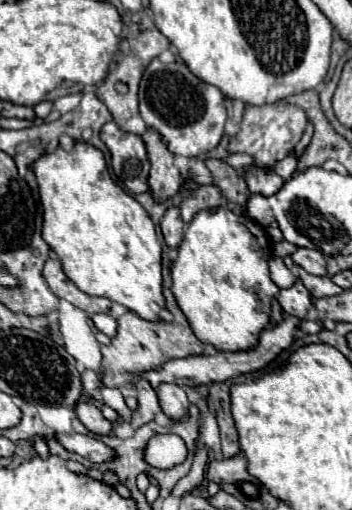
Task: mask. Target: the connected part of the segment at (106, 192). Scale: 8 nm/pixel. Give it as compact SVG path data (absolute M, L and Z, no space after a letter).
M76 142L72 152L58 148L36 160L34 174L38 178L44 208L42 236L60 256L66 276L82 292L104 296L136 312L140 318L158 322L160 310L166 308L166 298L162 294L162 246L148 212L110 178L104 154L90 144Z

